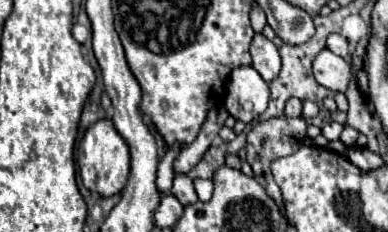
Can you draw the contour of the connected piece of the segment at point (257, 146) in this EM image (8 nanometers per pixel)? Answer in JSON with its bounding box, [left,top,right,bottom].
[247,116,307,216]

